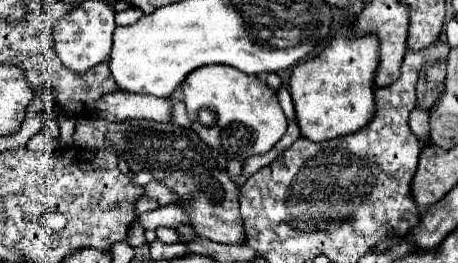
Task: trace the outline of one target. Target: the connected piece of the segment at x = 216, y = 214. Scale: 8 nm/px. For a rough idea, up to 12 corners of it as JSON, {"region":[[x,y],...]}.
{"region":[[85,118],[73,142],[113,148],[171,188],[191,228],[243,244],[239,186],[173,122]]}

